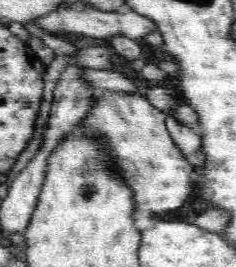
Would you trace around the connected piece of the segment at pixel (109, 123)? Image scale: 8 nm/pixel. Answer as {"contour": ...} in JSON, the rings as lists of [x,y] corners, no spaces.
{"contour":[[[104,92],[102,96],[94,95],[94,106],[86,114],[85,128],[97,133],[104,133],[108,141],[108,148],[112,148],[112,160],[118,160],[118,168],[122,168],[122,176],[133,189],[134,204],[136,208],[148,208],[152,212],[166,212],[176,210],[184,206],[190,192],[194,190],[194,184],[190,182],[194,166],[182,155],[176,141],[170,136],[166,128],[165,118],[167,114],[154,108],[151,102],[143,94],[128,94],[127,92]]]}

